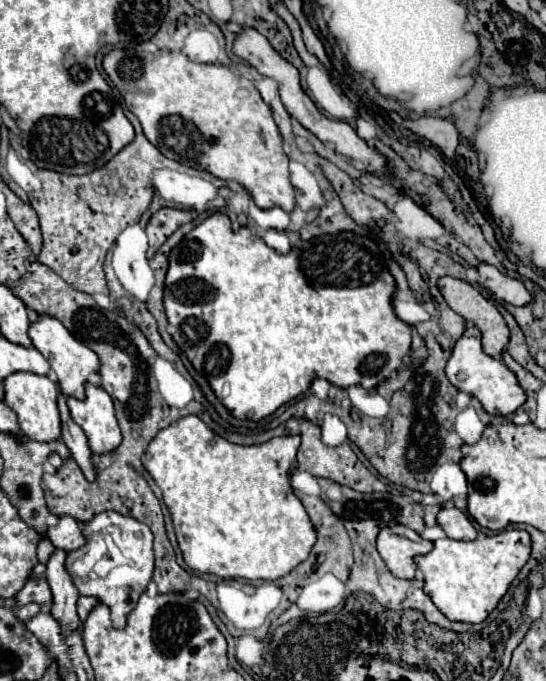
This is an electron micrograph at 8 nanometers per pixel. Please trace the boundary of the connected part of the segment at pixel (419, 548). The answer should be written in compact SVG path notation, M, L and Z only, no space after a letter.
M401 524L383 528L377 536L377 550L385 560L389 572L397 578L415 578L417 566L413 558L417 554L431 552L431 548L433 544L429 540L423 540L417 532Z

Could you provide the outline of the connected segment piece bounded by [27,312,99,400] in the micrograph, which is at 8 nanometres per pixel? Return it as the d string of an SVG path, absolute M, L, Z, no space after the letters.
M41 312L37 320L29 322L29 332L27 334L29 334L31 342L33 342L33 348L37 348L47 358L51 370L57 376L57 384L59 384L61 392L67 394L67 396L75 396L75 398L83 400L83 396L85 396L85 388L83 386L85 386L89 374L99 370L97 354L93 350L89 350L85 344L77 342L69 334L69 330L55 316L51 316L47 312Z

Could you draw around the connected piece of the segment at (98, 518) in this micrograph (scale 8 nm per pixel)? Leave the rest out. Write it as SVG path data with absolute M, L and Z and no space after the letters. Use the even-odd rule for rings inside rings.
M105 510L95 514L89 522L83 524L83 536L85 536L85 544L79 550L73 550L67 554L65 568L73 578L73 584L77 586L79 594L93 596L101 604L109 606L113 626L123 628L127 614L137 606L139 596L145 592L153 576L153 534L147 524L113 510ZM109 540L119 548L119 552L127 560L111 560L109 570L103 570L103 566L99 568L99 564L109 552L109 546L107 546Z

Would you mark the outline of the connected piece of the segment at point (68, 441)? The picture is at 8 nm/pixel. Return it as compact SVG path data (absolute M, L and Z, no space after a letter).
M63 394L59 396L59 412L61 412L61 428L63 428L61 438L63 438L65 446L71 450L71 454L73 454L75 462L79 464L79 468L83 470L83 474L89 480L95 480L95 472L93 472L93 466L91 466L91 450L89 450L87 438L85 438L83 430L69 416L69 408L65 404Z

